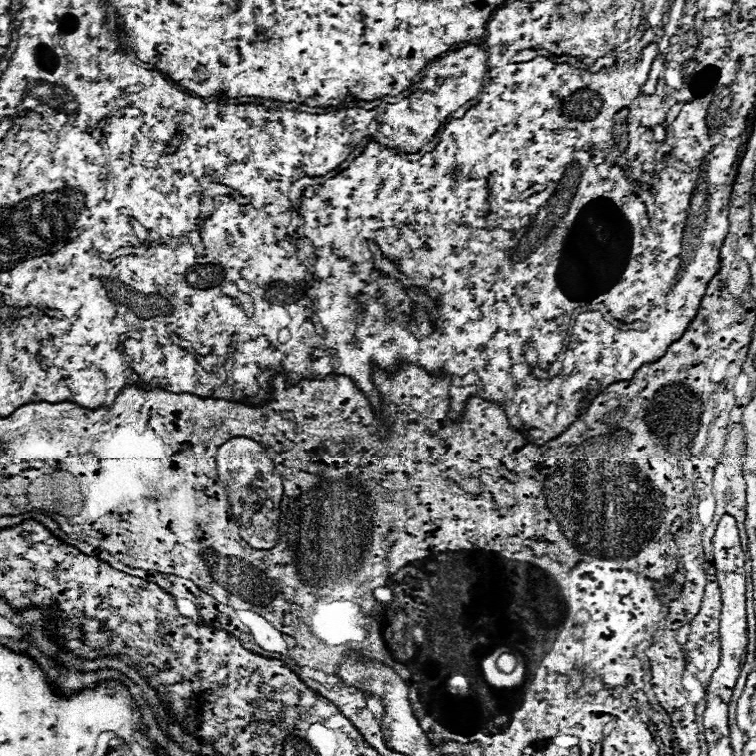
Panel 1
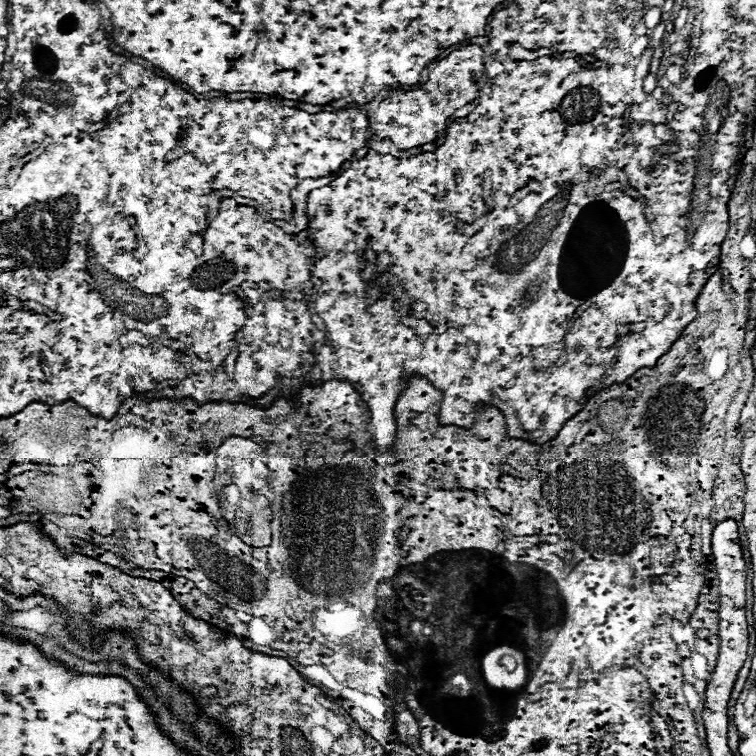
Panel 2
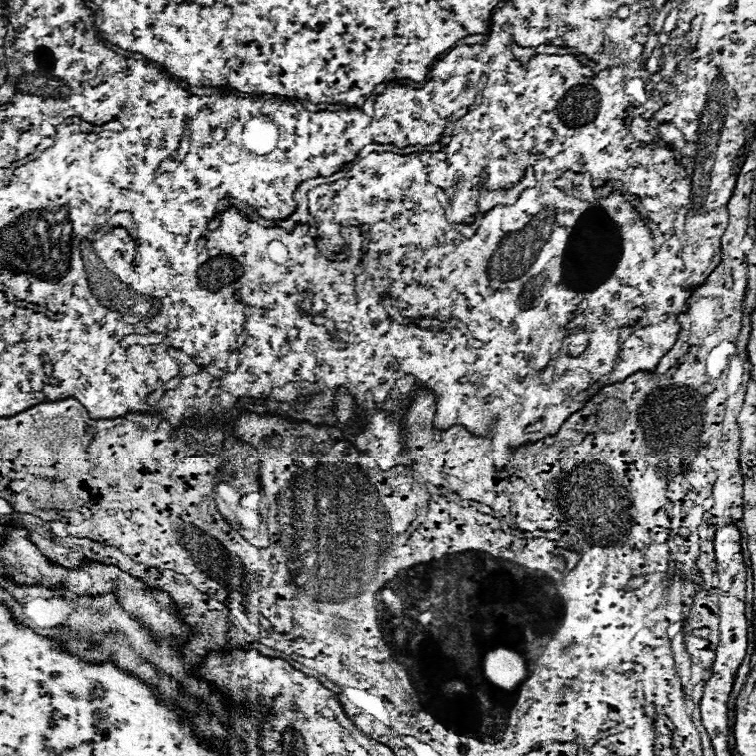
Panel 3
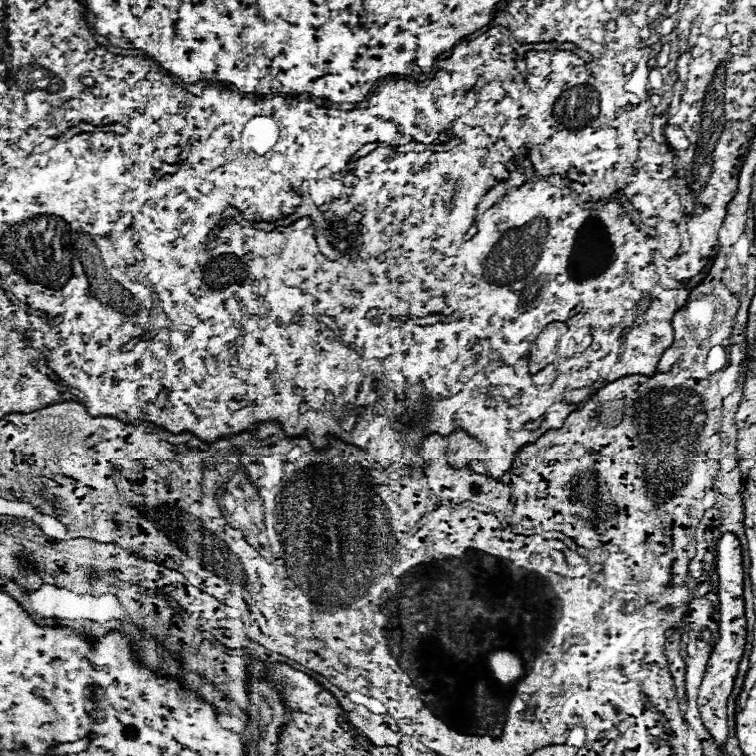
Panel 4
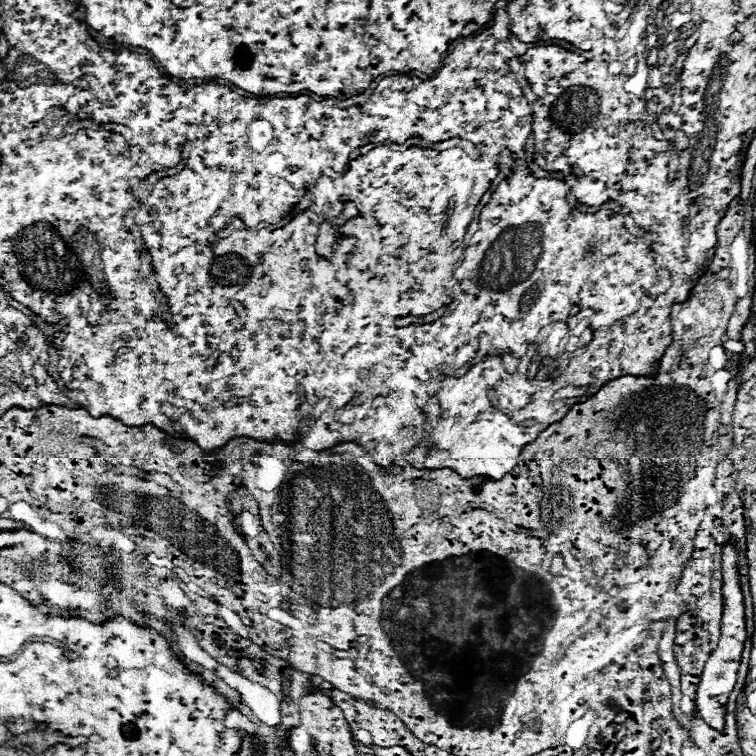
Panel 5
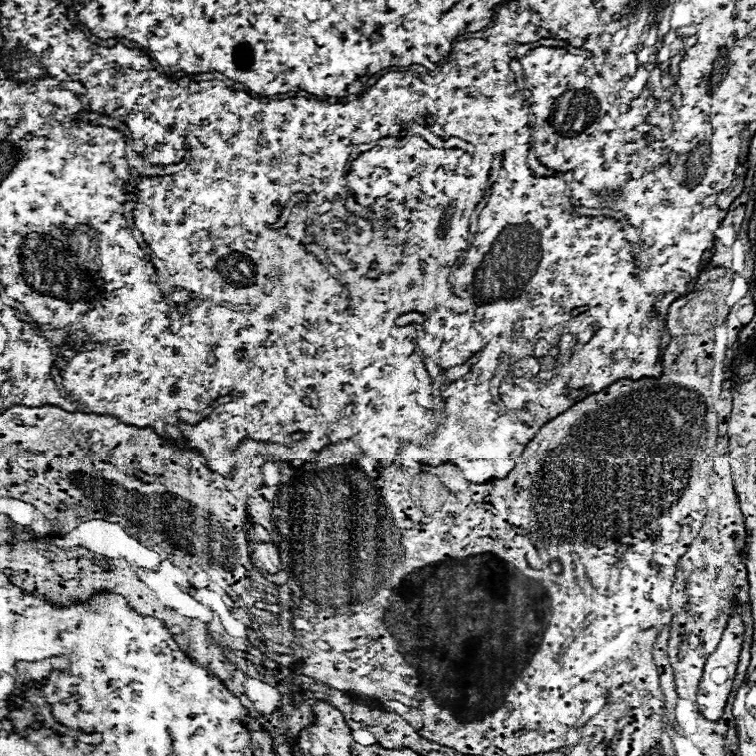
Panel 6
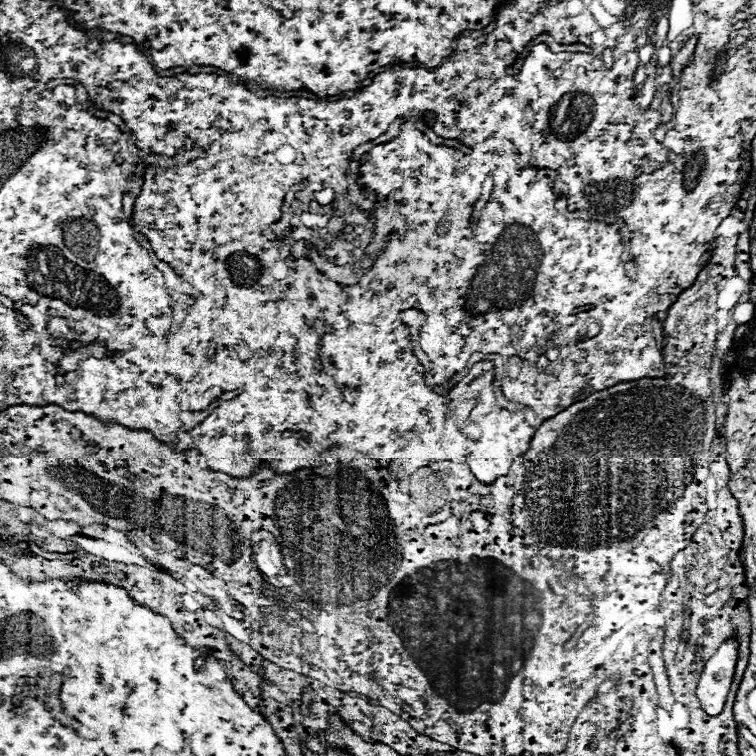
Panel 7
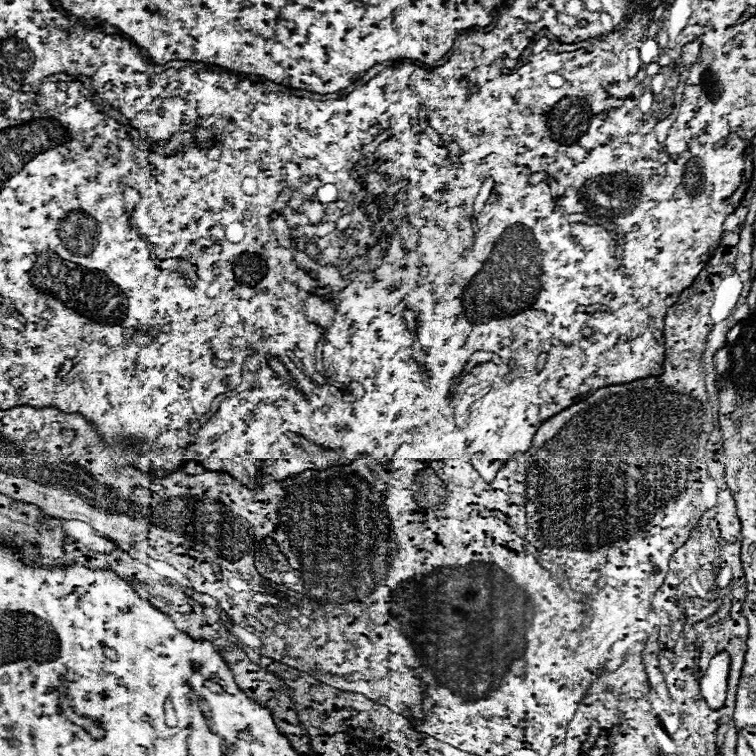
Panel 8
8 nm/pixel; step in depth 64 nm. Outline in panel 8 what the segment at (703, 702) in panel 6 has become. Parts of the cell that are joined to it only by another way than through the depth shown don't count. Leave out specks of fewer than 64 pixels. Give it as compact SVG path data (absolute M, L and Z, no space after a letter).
M722 650L720 654L716 654L710 660L710 664L700 680L702 698L706 700L706 704L712 710L718 710L724 706L726 690L728 690L728 670L730 670L730 656L726 650Z

